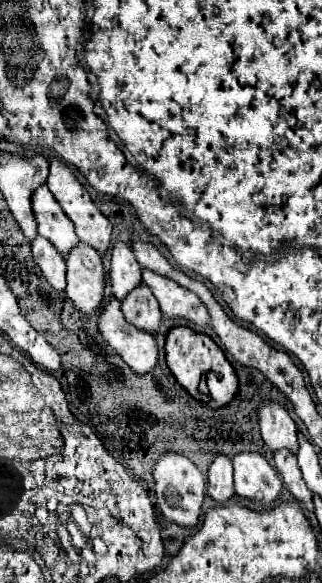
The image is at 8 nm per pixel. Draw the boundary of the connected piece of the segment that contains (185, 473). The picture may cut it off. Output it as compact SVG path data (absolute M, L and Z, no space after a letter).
M168 451L156 461L152 477L154 477L156 505L158 505L160 513L178 525L188 525L188 527L196 525L200 519L200 509L202 509L204 489L206 489L206 479L200 473L200 469L182 453Z

